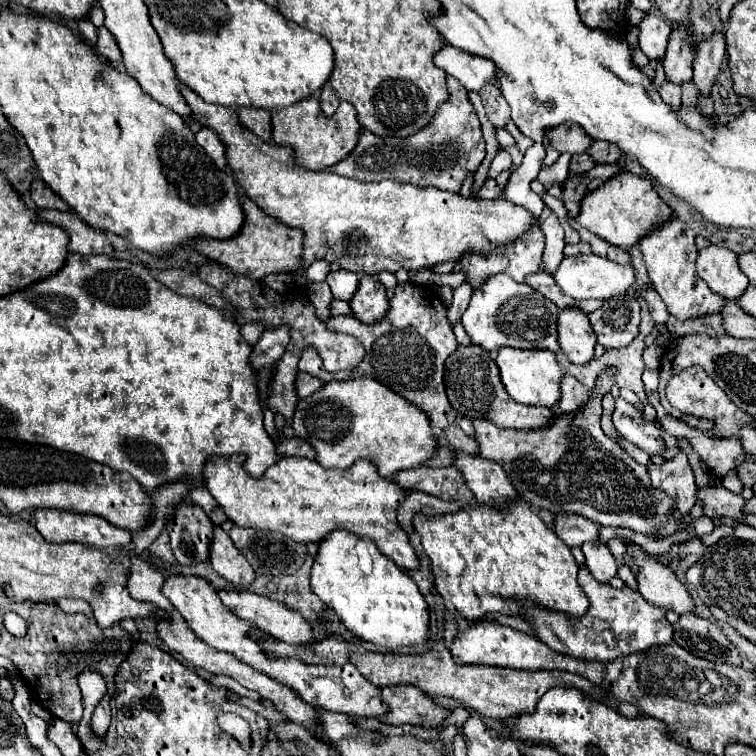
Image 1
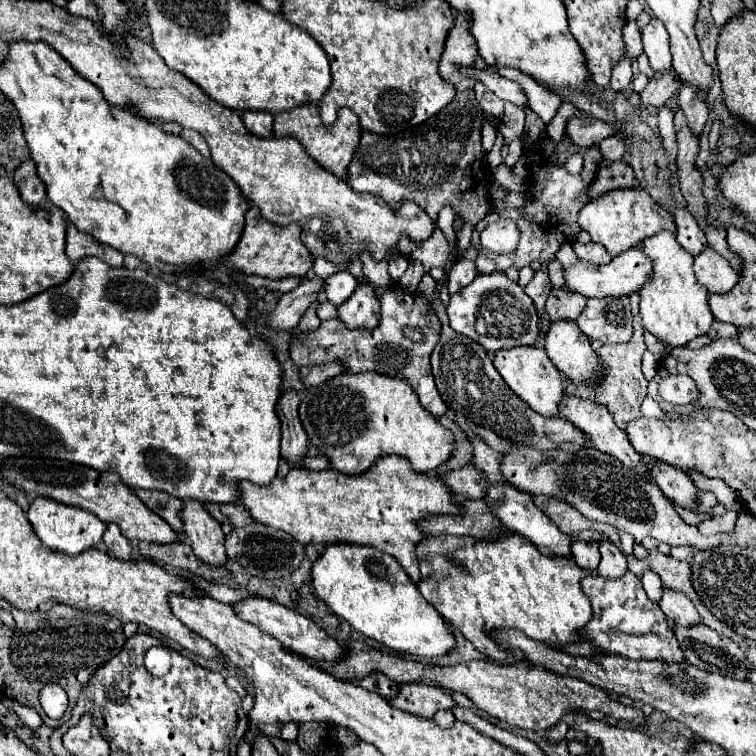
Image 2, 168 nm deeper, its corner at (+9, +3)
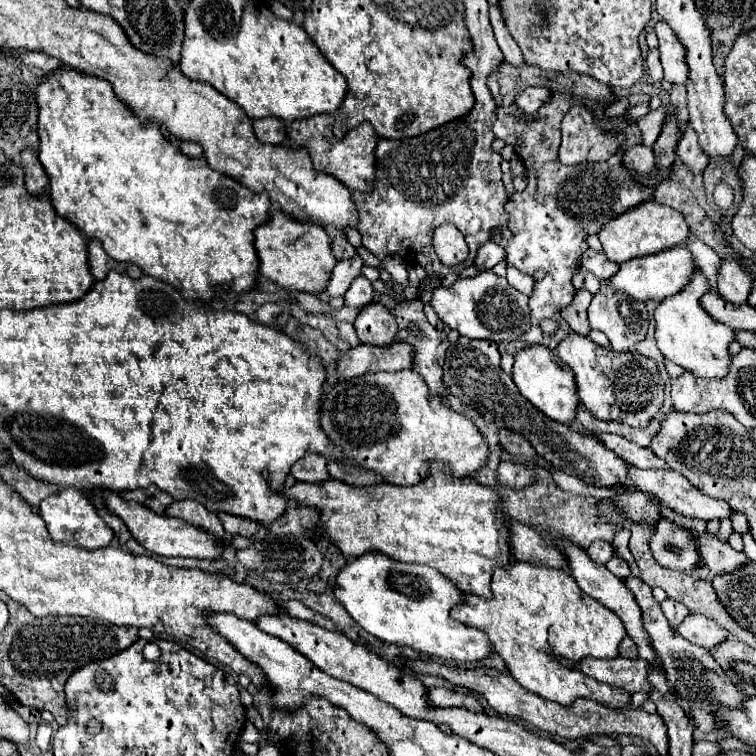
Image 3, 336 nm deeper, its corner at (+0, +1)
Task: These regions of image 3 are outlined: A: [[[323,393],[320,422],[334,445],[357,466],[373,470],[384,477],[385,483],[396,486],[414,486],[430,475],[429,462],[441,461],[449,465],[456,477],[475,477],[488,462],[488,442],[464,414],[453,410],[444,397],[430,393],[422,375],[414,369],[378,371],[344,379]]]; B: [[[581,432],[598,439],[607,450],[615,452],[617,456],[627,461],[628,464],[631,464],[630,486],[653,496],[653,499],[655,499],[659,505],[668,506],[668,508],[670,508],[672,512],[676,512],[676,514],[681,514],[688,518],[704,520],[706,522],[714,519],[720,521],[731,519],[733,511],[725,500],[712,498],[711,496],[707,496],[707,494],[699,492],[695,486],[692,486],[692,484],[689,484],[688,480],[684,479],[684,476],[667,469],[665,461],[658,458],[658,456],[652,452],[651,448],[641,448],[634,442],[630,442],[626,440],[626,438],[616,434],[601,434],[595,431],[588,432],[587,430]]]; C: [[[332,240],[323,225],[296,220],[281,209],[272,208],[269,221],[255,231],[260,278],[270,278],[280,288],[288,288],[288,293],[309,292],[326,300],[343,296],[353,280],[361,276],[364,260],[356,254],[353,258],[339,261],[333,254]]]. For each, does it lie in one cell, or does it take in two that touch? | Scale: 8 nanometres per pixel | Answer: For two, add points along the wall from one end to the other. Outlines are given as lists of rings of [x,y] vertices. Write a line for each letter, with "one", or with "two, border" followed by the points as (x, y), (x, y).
A: one
B: two, border (631, 467), (649, 468), (666, 469)
C: two, border (339, 261), (333, 267), (329, 281), (321, 293), (322, 295)

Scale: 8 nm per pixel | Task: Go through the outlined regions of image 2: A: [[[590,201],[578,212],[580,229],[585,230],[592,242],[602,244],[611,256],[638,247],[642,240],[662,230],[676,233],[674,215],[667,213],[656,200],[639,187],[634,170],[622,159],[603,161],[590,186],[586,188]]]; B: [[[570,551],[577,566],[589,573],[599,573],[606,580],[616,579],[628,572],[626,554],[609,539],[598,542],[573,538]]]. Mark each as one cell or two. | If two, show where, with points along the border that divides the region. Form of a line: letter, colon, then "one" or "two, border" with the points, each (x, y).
A: two, border (638, 186), (615, 187), (590, 199)
B: two, border (598, 542), (600, 556), (598, 572)

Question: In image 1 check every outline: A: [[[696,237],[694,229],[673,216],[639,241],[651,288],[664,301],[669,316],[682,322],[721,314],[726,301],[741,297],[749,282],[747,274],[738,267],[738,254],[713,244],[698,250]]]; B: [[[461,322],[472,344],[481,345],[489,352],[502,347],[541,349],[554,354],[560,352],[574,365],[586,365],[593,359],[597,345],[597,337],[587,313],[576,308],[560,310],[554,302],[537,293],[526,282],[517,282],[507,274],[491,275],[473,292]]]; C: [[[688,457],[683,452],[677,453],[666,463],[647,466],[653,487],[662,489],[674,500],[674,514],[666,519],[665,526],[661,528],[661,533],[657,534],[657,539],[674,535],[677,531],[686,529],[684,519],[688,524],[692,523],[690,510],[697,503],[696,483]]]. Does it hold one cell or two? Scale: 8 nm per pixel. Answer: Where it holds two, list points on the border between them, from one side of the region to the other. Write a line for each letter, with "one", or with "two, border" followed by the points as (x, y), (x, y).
A: two, border (699, 250), (695, 260), (698, 276), (712, 290), (727, 299)
B: two, border (560, 310), (556, 323), (557, 342), (560, 352)
C: one

